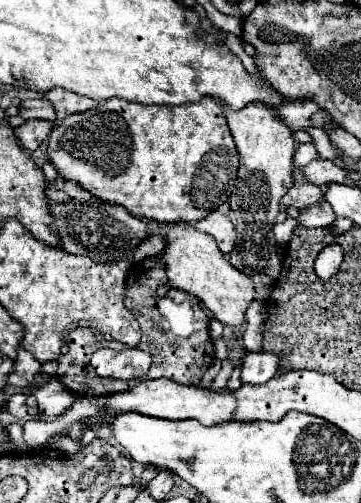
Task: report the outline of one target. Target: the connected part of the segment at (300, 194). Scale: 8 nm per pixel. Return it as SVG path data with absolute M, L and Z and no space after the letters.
M295 168L293 186L285 194L285 206L295 206L295 208L303 210L303 208L319 204L321 200L325 200L325 194L319 190L319 186L305 184L305 180L301 180L301 168Z

